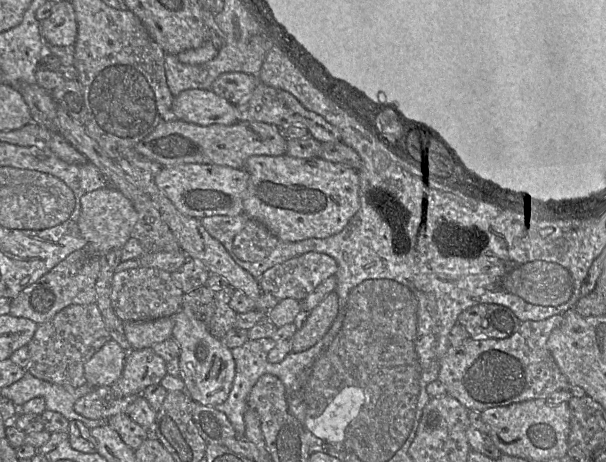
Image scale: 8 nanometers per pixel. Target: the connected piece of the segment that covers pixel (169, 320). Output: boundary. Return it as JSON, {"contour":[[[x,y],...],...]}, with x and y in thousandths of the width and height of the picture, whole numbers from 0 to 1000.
{"contour":[[[285,684],[251,695],[203,695],[205,721],[218,755],[248,753],[284,729]]]}

